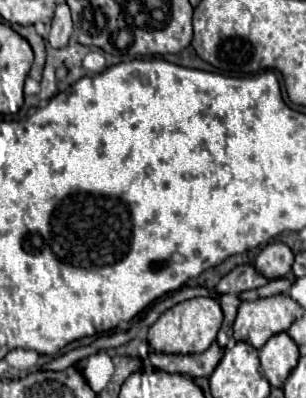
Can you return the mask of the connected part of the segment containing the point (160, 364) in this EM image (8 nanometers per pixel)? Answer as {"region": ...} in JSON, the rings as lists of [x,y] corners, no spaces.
{"region":[[[213,342],[205,352],[201,354],[157,354],[153,352],[149,358],[151,358],[151,364],[153,368],[157,370],[163,370],[163,372],[169,372],[169,374],[183,374],[183,376],[189,376],[189,378],[197,378],[197,376],[205,376],[209,378],[211,372],[215,370],[215,366],[219,364],[223,356],[223,350]]]}

